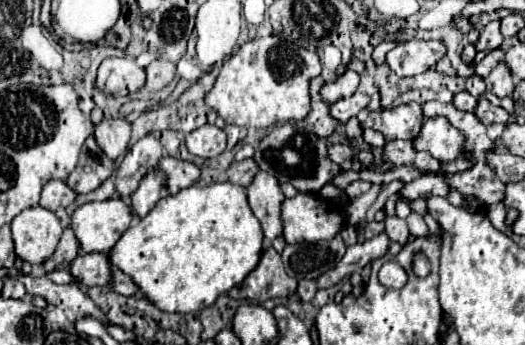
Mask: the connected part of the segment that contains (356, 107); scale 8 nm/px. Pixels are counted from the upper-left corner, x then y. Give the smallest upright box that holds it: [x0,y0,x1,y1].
[332,93,370,123]

